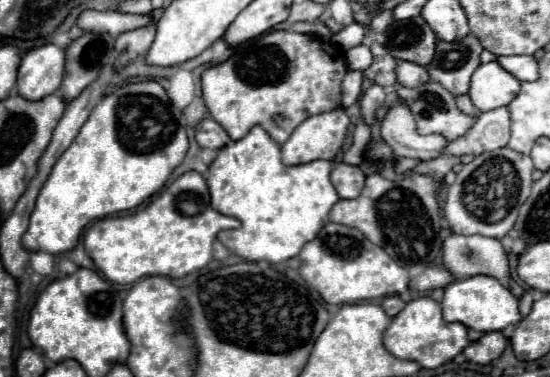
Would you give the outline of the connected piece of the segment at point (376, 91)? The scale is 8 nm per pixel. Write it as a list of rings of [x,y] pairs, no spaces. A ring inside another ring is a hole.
[[[372,84],[368,90],[362,92],[360,96],[360,112],[362,112],[362,118],[368,126],[372,126],[376,122],[376,110],[382,108],[386,102],[386,88],[384,86],[378,86],[378,84]]]

